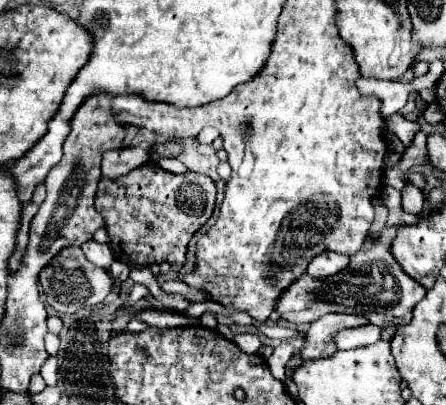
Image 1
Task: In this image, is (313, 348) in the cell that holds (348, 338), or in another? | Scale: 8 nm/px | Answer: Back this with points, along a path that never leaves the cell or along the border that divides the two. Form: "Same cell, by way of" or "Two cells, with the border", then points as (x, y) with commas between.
Two cells, with the border (337, 351), (336, 345), (334, 344), (334, 338), (339, 331), (342, 331), (343, 329), (362, 327), (368, 325), (370, 322)

